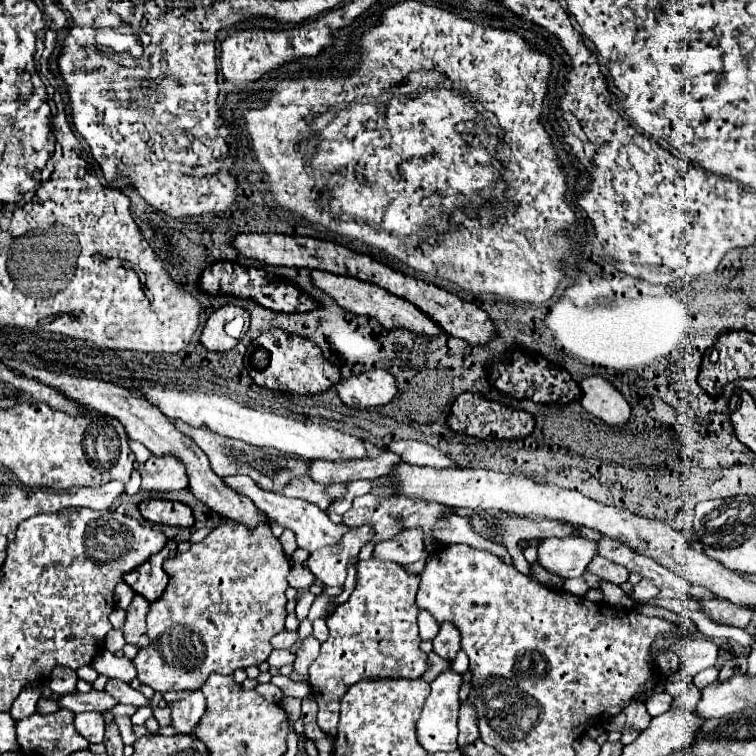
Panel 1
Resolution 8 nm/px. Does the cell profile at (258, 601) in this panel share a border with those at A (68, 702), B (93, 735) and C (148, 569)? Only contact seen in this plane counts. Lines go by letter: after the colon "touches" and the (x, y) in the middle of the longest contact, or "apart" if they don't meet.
A: apart
B: apart
C: touches (167, 575)

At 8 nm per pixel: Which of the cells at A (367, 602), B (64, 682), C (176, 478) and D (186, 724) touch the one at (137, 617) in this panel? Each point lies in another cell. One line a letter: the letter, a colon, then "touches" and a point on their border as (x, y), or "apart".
A: apart
B: apart
C: apart
D: apart

